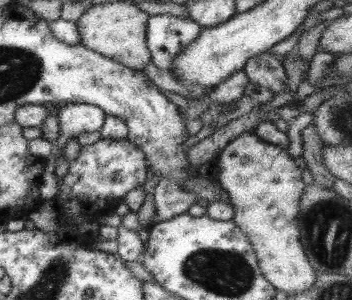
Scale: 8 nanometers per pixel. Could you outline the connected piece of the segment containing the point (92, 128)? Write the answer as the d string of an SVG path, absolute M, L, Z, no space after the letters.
M87 103L62 104L55 108L54 113L59 123L59 132L53 145L60 148L62 153L70 138L83 132L97 132L103 126L106 117L102 108Z

